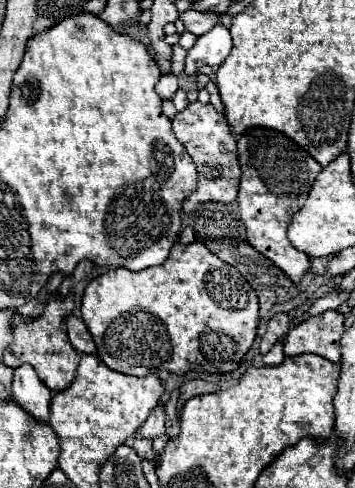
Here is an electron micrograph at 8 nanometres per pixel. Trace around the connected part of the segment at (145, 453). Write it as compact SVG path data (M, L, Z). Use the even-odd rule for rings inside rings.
M135 435L135 445L133 445L133 449L139 453L139 457L141 459L149 459L153 465L159 465L159 453L157 451L153 451L153 443L151 441L147 441L147 439L143 439L141 435Z

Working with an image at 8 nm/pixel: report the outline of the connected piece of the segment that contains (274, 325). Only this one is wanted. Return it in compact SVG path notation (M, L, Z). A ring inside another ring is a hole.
M279 313L275 315L271 321L269 321L269 327L267 327L267 333L259 345L259 351L261 355L265 355L279 339L285 337L285 333L289 331L289 317L285 313Z

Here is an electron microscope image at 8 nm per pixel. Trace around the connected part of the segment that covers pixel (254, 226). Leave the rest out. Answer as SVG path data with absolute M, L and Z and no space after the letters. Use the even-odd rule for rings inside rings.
M251 129L249 133L237 137L237 151L243 171L237 203L241 221L247 229L247 243L271 259L293 283L299 283L309 271L311 261L305 253L291 245L287 227L305 203L321 165L289 137L271 129Z

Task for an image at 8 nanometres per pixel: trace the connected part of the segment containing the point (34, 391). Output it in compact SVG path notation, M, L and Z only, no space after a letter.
M21 365L13 371L13 395L15 403L29 411L37 421L47 423L49 421L49 403L51 403L51 391L45 389L43 381L37 377L35 369L29 365Z

